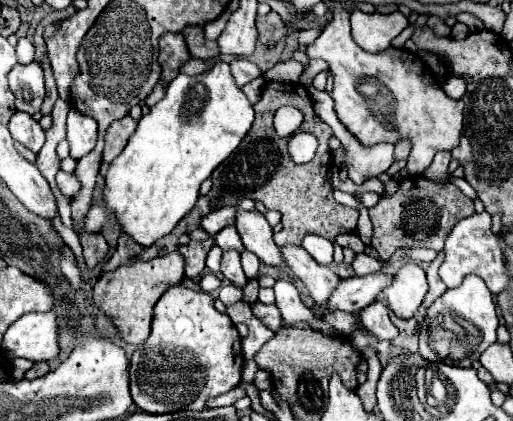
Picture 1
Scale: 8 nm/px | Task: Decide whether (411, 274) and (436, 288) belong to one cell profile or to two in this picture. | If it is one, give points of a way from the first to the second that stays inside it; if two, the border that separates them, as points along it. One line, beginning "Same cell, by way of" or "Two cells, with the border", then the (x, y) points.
Two cells, with the border (415, 317), (428, 291), (427, 274), (425, 272)

